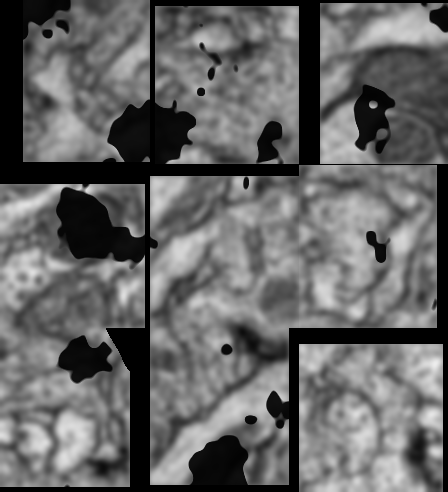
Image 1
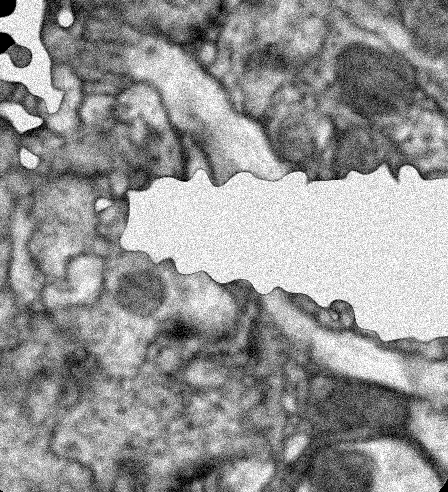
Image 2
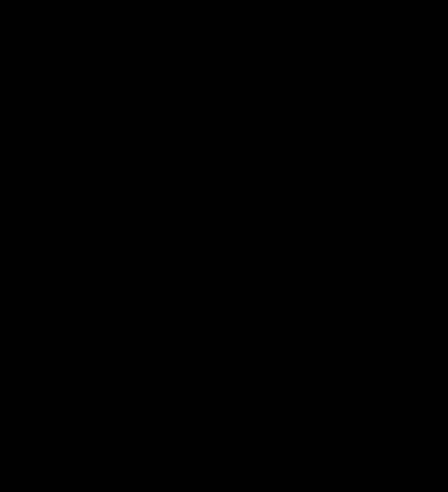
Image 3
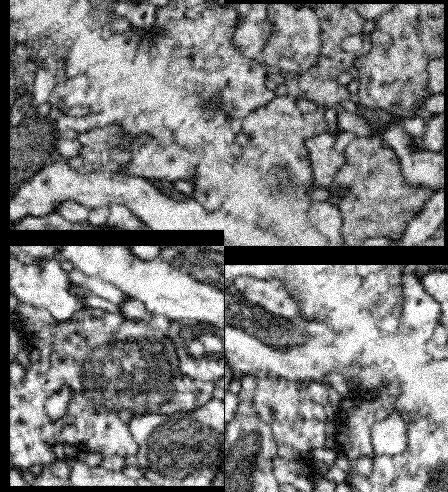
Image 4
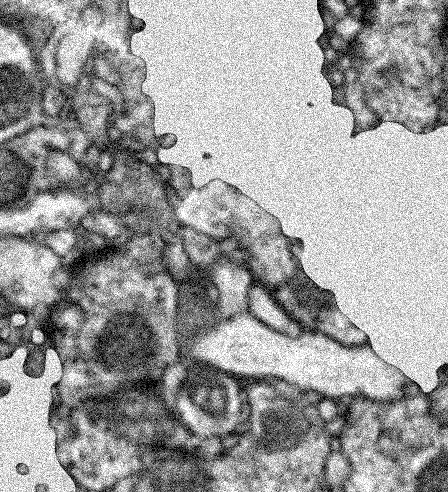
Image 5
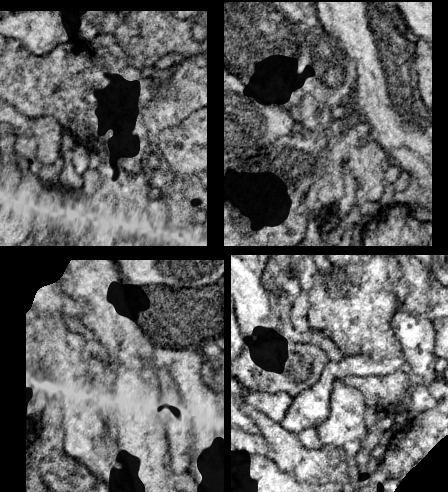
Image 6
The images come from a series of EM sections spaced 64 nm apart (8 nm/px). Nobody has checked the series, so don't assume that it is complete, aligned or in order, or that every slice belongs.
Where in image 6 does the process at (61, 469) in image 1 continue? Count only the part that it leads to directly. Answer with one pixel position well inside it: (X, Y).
(344, 421)

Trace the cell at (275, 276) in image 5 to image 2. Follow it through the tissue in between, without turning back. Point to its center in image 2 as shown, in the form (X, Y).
(148, 291)

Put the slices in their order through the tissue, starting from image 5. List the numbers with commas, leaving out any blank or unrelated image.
5, 2, 1, 4, 6

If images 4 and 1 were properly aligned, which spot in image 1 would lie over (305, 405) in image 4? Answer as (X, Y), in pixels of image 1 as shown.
(224, 368)

